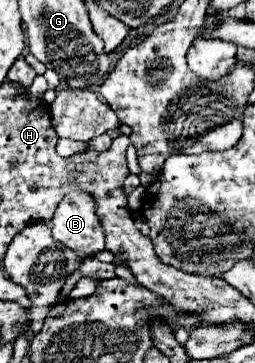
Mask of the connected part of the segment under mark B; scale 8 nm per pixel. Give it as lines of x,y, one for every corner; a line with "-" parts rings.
72,189
58,205
52,223
52,237
72,249
80,259
104,251
104,229
94,213
94,199

